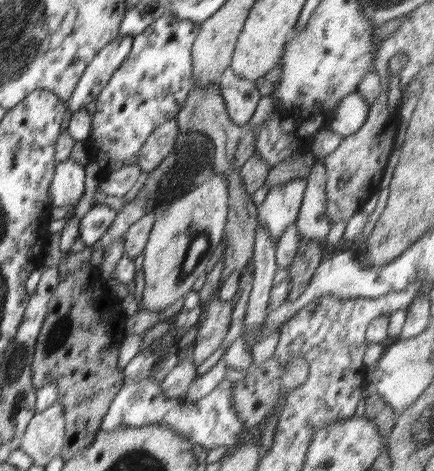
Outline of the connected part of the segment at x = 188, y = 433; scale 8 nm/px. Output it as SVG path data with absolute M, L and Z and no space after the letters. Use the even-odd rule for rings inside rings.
M228 377L223 379L210 394L189 403L182 402L181 399L166 398L161 392L160 384L161 382L156 382L152 378L139 382L124 382L122 389L110 403L99 430L110 432L119 426L138 428L145 424L163 424L175 430L180 436L188 438L193 445L200 444L207 453L216 446L231 449L245 435L243 422L237 417L232 406L233 383Z

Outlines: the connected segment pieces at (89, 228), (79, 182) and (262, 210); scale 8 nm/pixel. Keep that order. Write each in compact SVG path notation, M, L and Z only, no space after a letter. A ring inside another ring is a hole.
M95 204L80 221L80 240L86 247L92 247L107 232L116 218L116 210L107 205Z
M68 157L55 164L56 169L49 187L50 204L54 207L77 206L84 194L85 168Z
M306 179L274 186L257 206L257 224L265 226L272 241L278 242L284 231L295 224L306 187Z

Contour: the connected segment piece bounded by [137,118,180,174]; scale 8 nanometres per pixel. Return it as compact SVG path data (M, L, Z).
M176 118L166 119L166 122L150 134L138 157L137 164L142 173L154 171L162 163L166 155L172 152L178 134L180 129Z

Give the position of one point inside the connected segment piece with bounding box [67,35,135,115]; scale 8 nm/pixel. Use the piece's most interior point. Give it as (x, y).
(99, 70)

